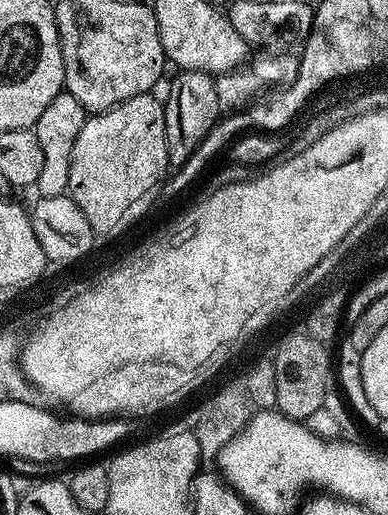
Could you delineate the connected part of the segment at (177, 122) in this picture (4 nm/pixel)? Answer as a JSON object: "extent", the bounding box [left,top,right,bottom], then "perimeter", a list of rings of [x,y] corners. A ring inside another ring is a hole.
{"extent":[163,70,222,170],"perimeter":[[[180,70],[175,74],[177,76],[168,88],[168,100],[163,101],[163,106],[168,163],[177,170],[198,150],[199,144],[210,134],[222,113],[218,106],[216,82],[209,73]]]}

